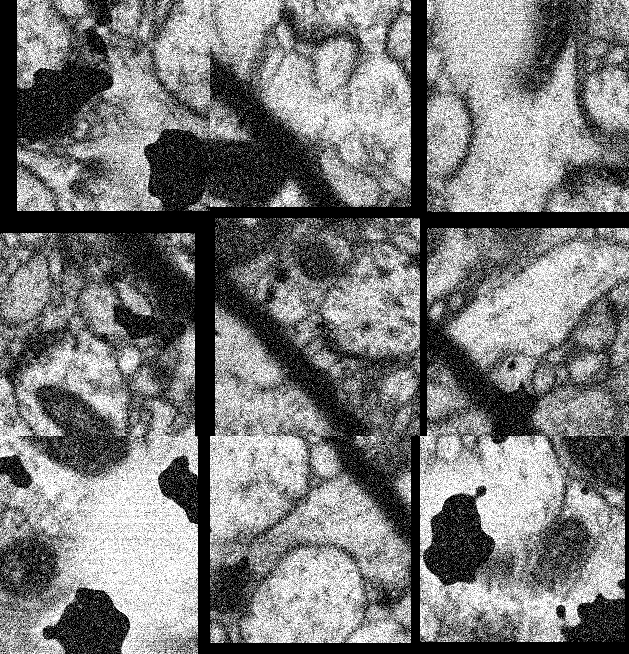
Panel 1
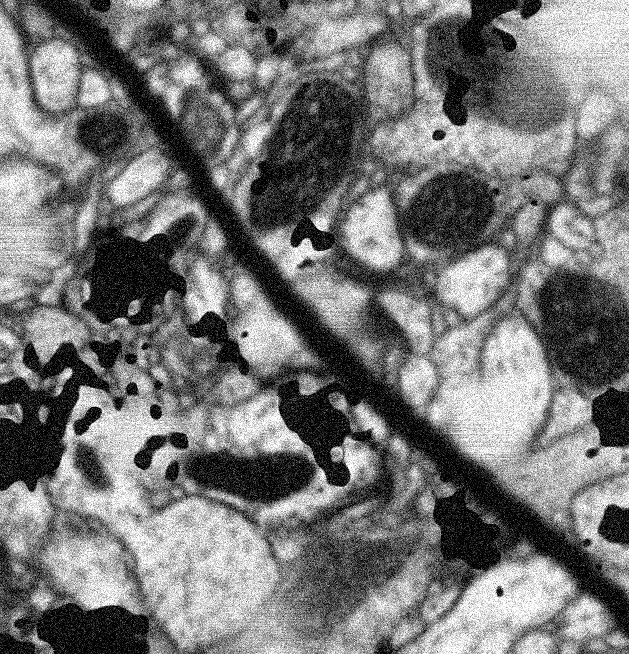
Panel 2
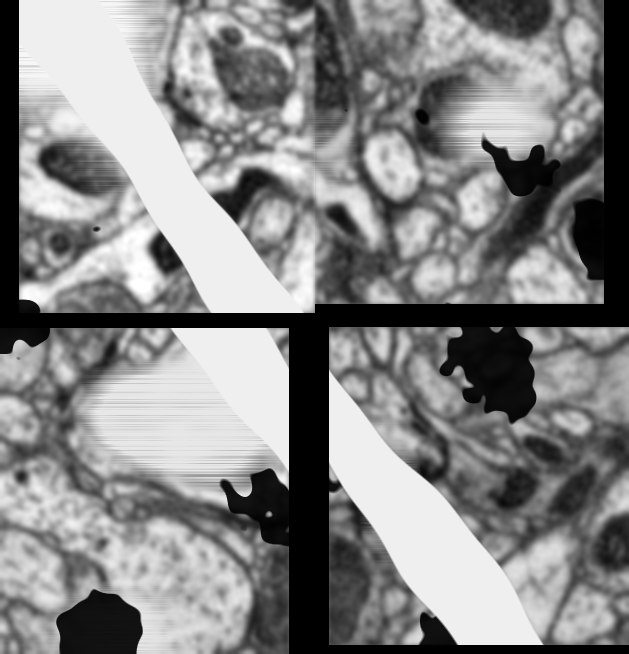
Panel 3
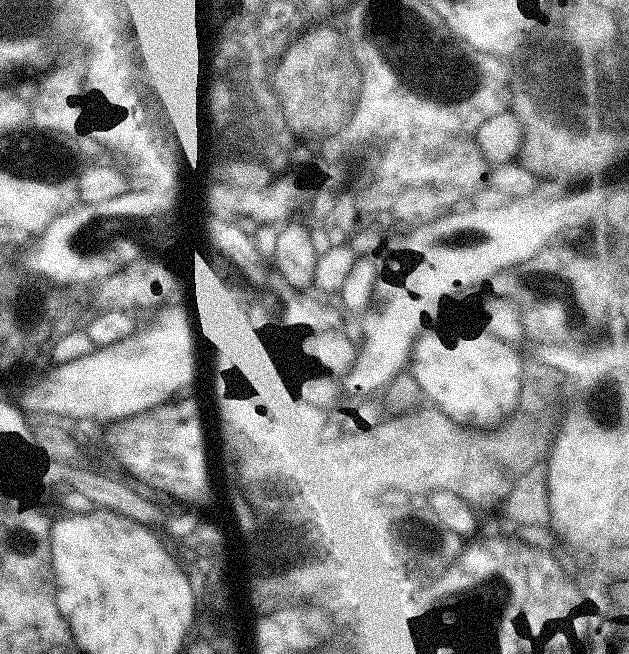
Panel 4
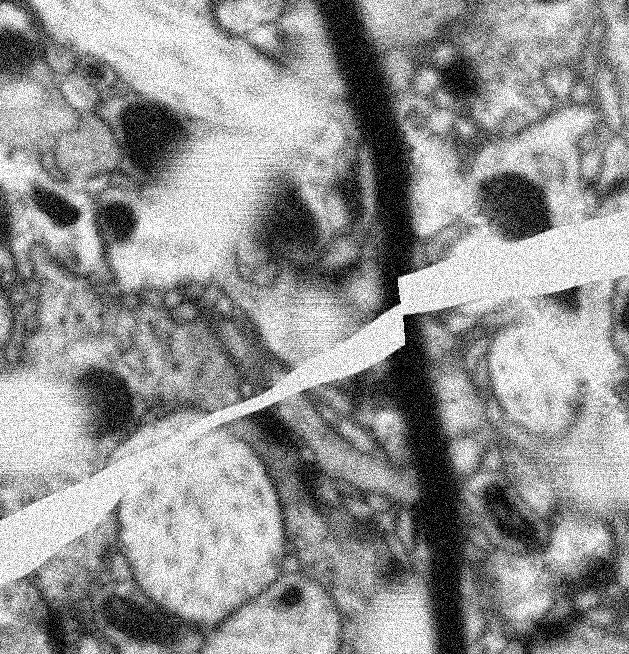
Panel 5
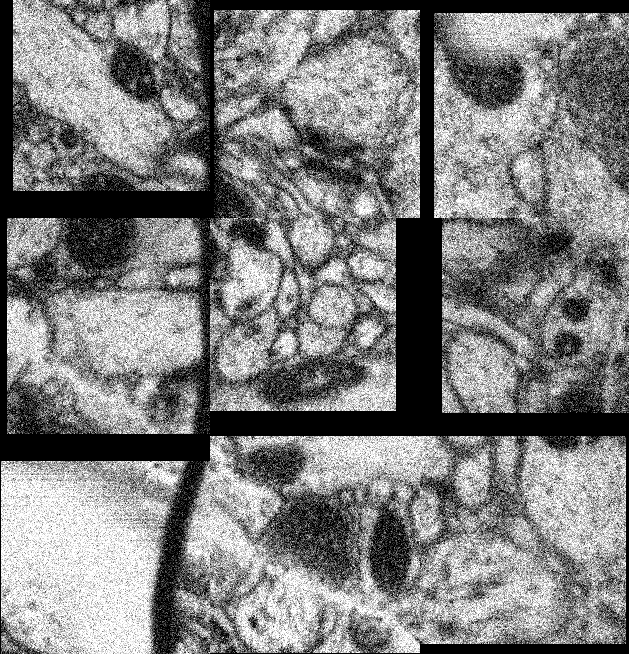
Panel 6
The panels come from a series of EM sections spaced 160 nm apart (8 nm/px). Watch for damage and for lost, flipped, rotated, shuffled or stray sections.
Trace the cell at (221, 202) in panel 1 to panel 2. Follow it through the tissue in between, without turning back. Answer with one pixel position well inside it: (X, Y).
(202, 568)

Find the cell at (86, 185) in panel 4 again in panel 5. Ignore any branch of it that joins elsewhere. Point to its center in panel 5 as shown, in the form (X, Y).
(261, 6)

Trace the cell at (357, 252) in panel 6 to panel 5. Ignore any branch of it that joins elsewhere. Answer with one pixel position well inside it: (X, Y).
(421, 205)

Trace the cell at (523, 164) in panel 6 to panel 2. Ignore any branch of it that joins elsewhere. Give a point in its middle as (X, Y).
(595, 112)

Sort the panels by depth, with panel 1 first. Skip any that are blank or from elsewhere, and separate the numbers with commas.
1, 2, 3, 4, 6, 5

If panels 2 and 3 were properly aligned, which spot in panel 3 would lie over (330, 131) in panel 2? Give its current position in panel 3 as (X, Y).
(330, 44)

